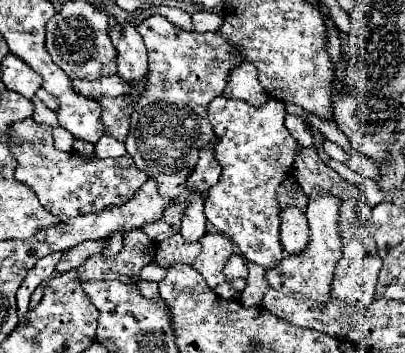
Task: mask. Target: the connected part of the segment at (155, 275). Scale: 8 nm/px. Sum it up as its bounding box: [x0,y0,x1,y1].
[135,262,165,282]

